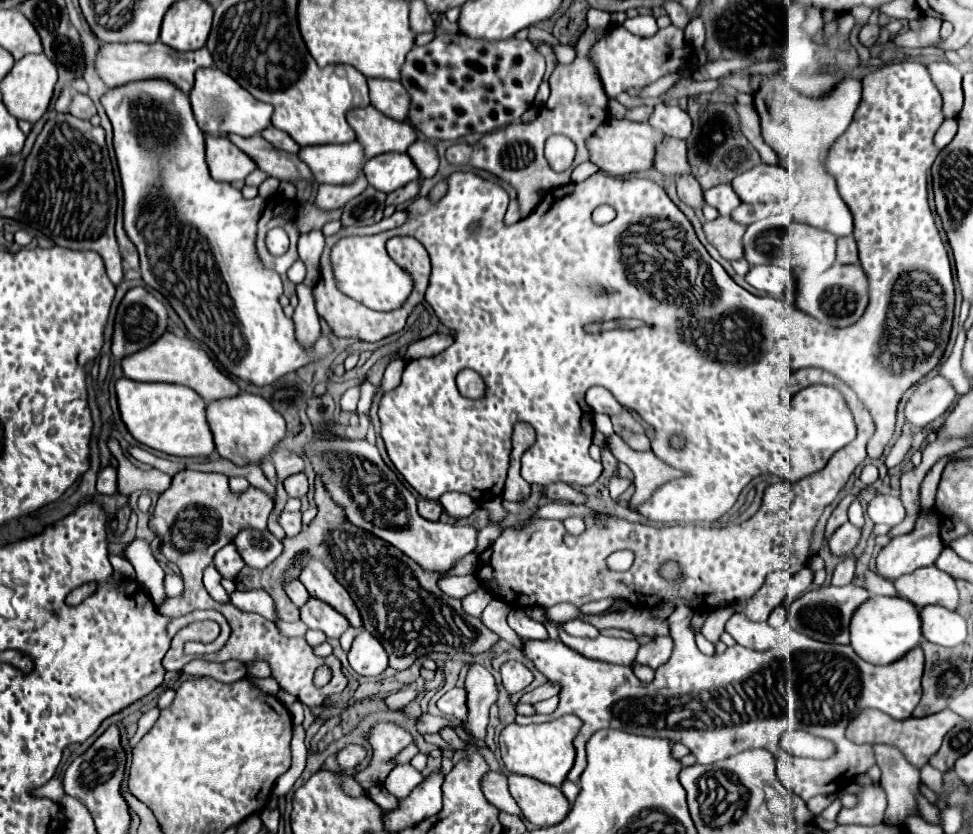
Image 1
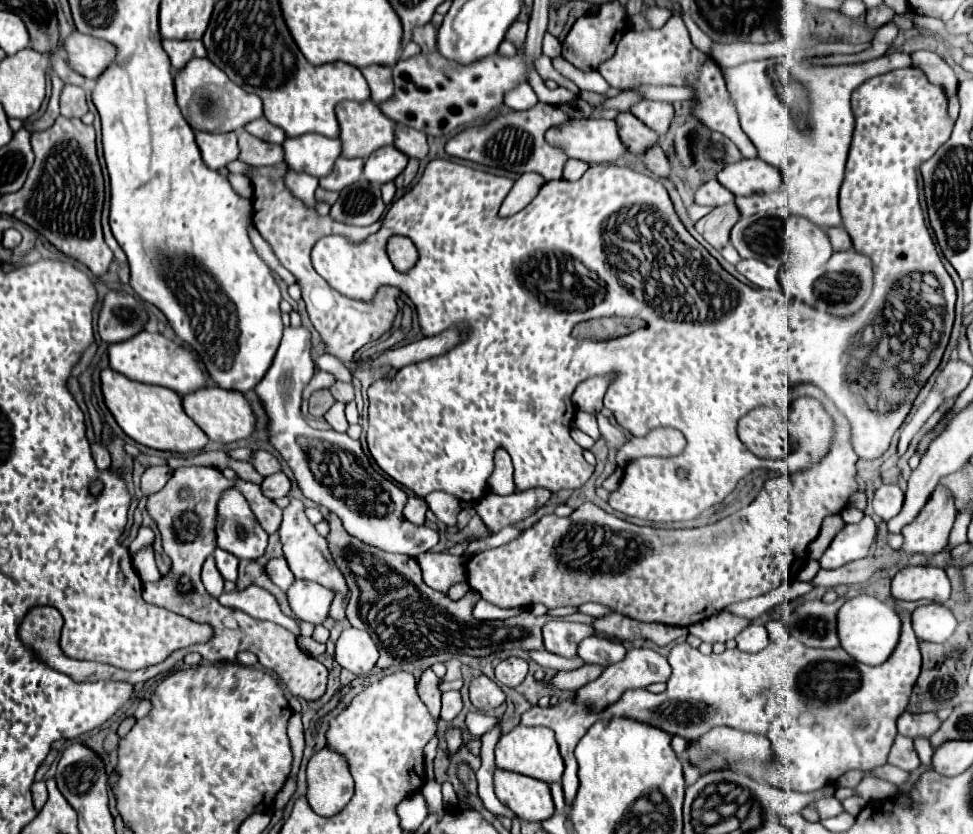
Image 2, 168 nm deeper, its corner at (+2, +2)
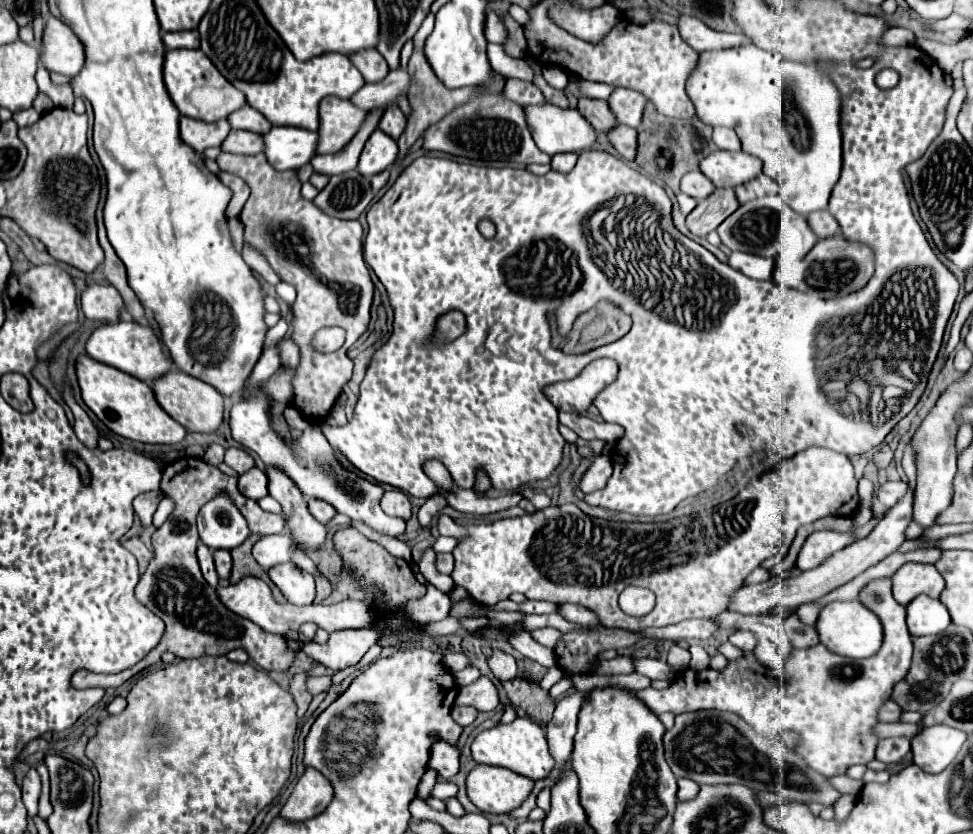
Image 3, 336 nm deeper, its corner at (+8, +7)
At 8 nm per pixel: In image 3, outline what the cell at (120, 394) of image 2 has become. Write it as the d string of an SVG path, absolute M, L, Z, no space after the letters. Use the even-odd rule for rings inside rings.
M90 356L76 358L76 376L82 390L84 404L104 422L112 432L128 440L144 444L178 444L186 436L186 428L174 422L156 402L152 390L146 382L136 380L134 376L120 372L108 364L92 360Z

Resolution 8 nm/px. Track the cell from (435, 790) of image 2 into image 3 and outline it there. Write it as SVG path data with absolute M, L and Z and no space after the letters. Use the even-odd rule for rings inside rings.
M436 782L434 790L432 790L432 796L440 798L440 800L448 800L448 798L454 798L456 792L458 792L456 784L452 784L452 782Z

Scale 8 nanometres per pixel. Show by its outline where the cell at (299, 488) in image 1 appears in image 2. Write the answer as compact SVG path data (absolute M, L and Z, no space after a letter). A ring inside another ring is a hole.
M274 473L274 475L270 475L270 477L264 479L262 491L264 491L270 499L286 497L286 495L292 491L292 481L286 477L286 473Z

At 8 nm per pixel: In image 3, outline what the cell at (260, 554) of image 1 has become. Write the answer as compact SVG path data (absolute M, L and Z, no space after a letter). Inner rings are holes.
M216 496L204 504L196 518L196 524L200 540L212 550L232 550L240 546L250 534L244 516L228 496Z

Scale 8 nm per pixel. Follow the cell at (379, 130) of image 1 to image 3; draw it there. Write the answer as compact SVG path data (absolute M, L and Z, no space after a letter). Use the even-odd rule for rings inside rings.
M336 96L322 98L318 112L320 144L316 144L316 154L334 154L342 150L358 132L368 114L366 110L356 108L350 100L340 100Z

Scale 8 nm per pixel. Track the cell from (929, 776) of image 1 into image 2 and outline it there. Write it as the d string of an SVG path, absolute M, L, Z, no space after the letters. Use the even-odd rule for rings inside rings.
M914 739L914 745L916 745L916 751L918 751L920 761L926 767L930 767L932 765L932 753L934 753L934 749L930 747L930 741L928 739Z

